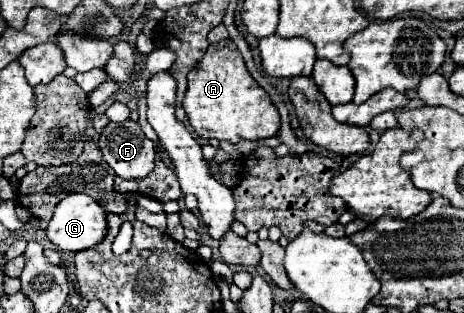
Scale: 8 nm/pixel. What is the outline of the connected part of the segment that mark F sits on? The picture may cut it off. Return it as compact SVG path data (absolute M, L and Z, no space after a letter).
M125 121L125 123L109 123L103 133L99 135L99 149L107 161L107 165L123 179L143 179L155 167L155 153L153 141L145 137L139 123Z

